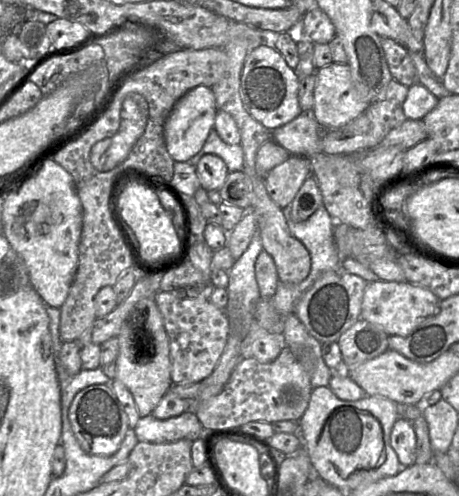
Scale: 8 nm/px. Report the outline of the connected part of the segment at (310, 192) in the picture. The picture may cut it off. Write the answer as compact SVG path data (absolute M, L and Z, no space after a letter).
M310 175L297 192L288 209L283 210L287 212L287 217L291 221L303 222L308 219L321 206L323 206L323 197L318 181L313 175Z

